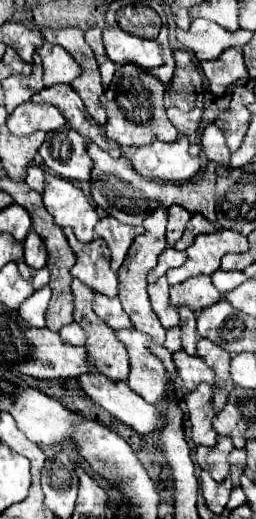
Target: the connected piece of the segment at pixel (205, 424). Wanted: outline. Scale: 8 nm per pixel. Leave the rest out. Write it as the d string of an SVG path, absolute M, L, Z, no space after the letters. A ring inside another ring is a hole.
M202 383L184 397L188 405L188 419L192 423L192 441L196 445L212 447L216 445L216 431L212 427L214 407L212 407L212 385Z

